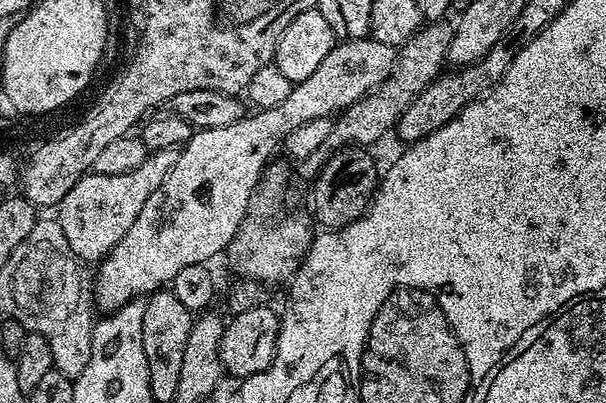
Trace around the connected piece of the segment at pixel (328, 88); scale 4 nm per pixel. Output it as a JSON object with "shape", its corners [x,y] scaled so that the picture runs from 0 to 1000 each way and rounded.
{"shape":[[[611,94],[597,99],[574,99],[571,104],[554,104],[550,124],[543,134],[536,134],[536,154],[530,154],[530,164],[523,164],[518,189],[503,194],[503,203],[495,208],[482,208],[477,243],[470,243],[470,253],[464,253],[464,263],[455,268],[431,268],[426,270],[427,288],[409,285],[406,295],[384,313],[358,313],[358,323],[345,323],[343,318],[323,325],[317,345],[310,347],[300,375],[295,377],[295,404],[285,412],[285,422],[279,432],[272,432],[272,452],[266,452],[266,462],[259,462],[256,484],[246,491],[246,501],[239,511],[233,511],[233,531],[226,531],[226,551],[219,551],[216,568],[206,573],[206,586],[200,591],[182,628],[162,648],[163,685],[160,675],[160,702],[153,715],[153,744],[165,767],[172,772],[185,772],[200,754],[210,752],[234,737],[238,730],[248,730],[257,722],[259,710],[276,710],[282,702],[282,687],[290,685],[297,670],[305,670],[305,660],[325,660],[337,650],[348,650],[355,633],[373,628],[375,610],[384,600],[388,571],[398,561],[403,533],[417,516],[417,486],[414,496],[414,467],[426,469],[431,457],[431,429],[434,414],[441,407],[441,387],[447,387],[454,377],[454,365],[465,360],[472,350],[475,333],[483,323],[490,323],[493,308],[503,303],[517,303],[517,293],[530,293],[531,288],[551,290],[561,273],[574,268],[584,248],[592,248],[599,241],[601,228],[614,228],[649,174],[655,122],[640,109],[625,109]]]}

